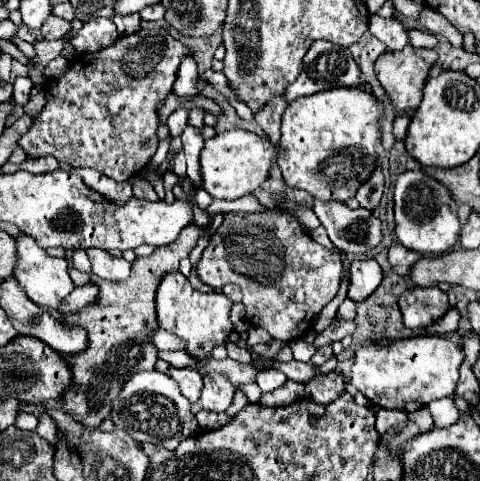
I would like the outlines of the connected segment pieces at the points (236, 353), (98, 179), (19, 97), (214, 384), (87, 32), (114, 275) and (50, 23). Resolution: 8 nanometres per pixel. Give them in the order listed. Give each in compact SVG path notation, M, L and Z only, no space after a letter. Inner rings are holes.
M235 343L227 345L227 353L229 353L231 359L235 359L239 363L251 363L253 361L253 353L243 349L243 347L239 347L239 345L235 345Z
M73 169L73 173L77 173L85 181L85 185L89 185L89 189L93 189L95 193L101 193L107 201L113 201L113 205L123 205L131 197L129 181L119 183L119 181L113 181L111 177L95 173L93 169Z
M17 77L13 83L13 99L17 105L25 105L29 101L29 93L31 93L31 79L29 77Z
M209 373L203 377L203 391L201 391L201 407L205 411L221 413L233 401L235 385L221 373Z
M93 19L83 23L81 31L71 39L71 45L79 53L97 53L119 39L117 27L111 19Z
M87 249L91 271L105 281L125 281L131 275L131 263L123 257L113 257L105 249Z
M51 13L47 17L47 21L43 23L43 27L41 27L41 33L43 33L45 39L61 39L63 35L69 33L69 29L71 29L71 21Z

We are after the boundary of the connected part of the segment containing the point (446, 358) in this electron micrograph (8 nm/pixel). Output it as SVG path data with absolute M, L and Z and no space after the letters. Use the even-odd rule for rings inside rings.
M371 337L353 355L349 383L373 405L413 413L427 403L453 395L459 379L463 349L443 337L411 337L381 345L381 337Z

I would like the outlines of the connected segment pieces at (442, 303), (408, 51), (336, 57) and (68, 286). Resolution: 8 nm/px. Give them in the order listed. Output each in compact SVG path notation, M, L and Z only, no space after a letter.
M413 287L399 297L405 327L429 327L449 311L449 297L439 287Z
M411 43L405 45L401 51L385 51L377 61L375 61L375 73L381 85L385 87L395 111L403 109L417 109L423 97L423 85L429 77L429 69L433 63L439 59L437 51L431 49L415 49Z
M315 41L309 49L309 53L305 55L303 59L303 71L301 75L297 77L295 83L291 83L285 91L285 97L287 101L293 101L297 97L303 97L303 95L313 95L313 93L319 93L319 91L325 91L325 89L331 89L331 87L355 87L355 85L361 85L361 71L351 55L351 51L347 47L341 47L341 45L335 45L331 41Z
M21 235L17 239L17 251L19 251L19 261L17 261L17 269L15 269L15 279L19 281L19 285L25 289L29 299L33 299L37 305L57 311L59 305L65 301L65 297L75 289L75 285L69 277L69 271L67 271L69 269L67 261L47 255L45 249L39 247L33 241L33 237L27 237L27 235Z

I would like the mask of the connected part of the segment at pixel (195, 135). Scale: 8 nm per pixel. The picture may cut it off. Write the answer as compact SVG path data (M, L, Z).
M187 127L181 135L183 139L183 151L187 157L187 177L195 187L201 187L201 169L199 169L199 153L203 149L203 137L201 129L197 127Z

